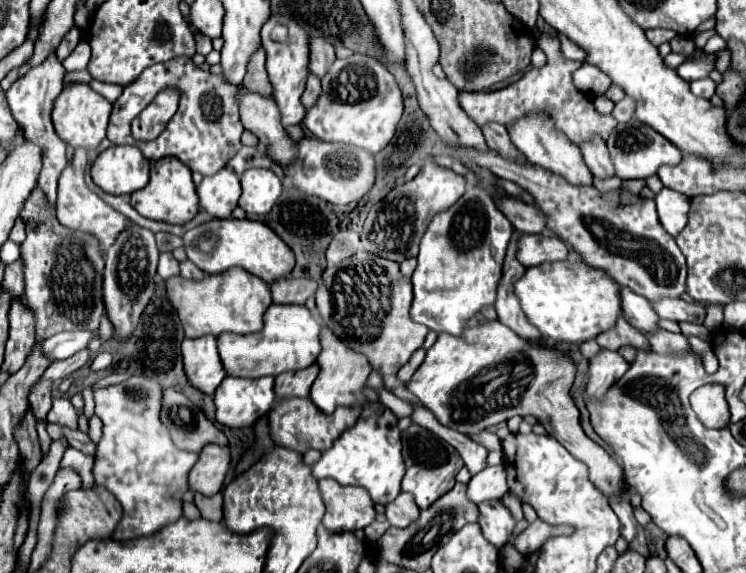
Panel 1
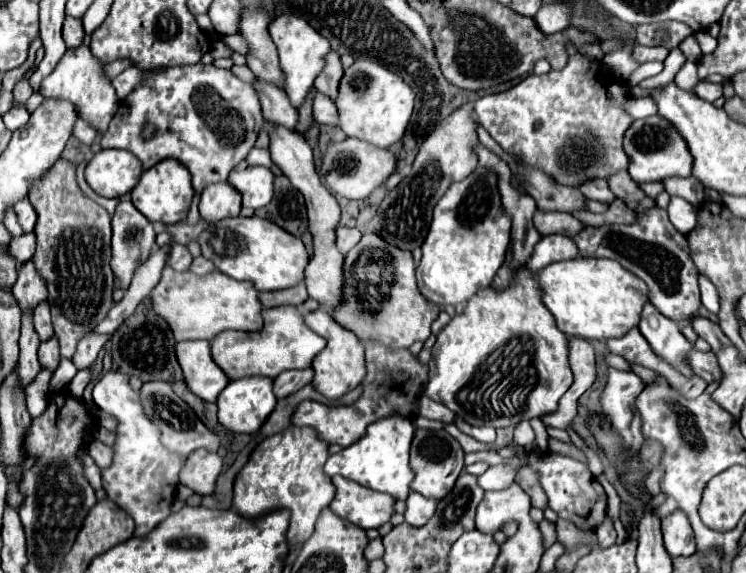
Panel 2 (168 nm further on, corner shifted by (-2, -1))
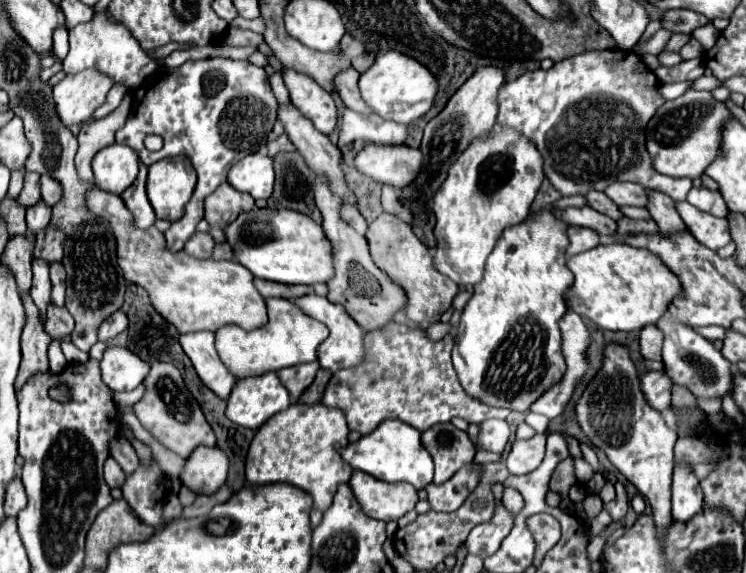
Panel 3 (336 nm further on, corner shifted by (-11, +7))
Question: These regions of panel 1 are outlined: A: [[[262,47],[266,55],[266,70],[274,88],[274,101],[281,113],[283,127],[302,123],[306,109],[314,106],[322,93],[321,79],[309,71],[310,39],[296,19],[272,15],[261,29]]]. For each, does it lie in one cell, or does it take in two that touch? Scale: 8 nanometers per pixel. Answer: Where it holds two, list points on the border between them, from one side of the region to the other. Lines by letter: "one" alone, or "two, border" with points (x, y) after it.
A: two, border (310, 73), (305, 79), (305, 89), (301, 99), (301, 103), (306, 108)

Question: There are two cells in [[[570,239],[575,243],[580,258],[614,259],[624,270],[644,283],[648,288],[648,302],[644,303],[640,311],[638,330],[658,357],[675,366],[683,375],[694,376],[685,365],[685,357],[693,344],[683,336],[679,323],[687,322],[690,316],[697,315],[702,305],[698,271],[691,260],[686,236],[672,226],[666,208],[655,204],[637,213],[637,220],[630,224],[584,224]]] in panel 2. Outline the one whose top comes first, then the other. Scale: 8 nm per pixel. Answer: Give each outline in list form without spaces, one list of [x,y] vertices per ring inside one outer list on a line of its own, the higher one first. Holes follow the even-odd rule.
[[[655,204],[637,213],[637,220],[630,224],[584,224],[570,239],[575,243],[580,258],[614,259],[624,270],[635,275],[648,288],[648,302],[665,317],[681,323],[698,314],[702,305],[698,271],[691,260],[686,236],[672,226],[666,208]]]
[[[646,302],[637,327],[658,357],[675,366],[683,375],[694,376],[685,365],[685,357],[693,344],[683,336],[678,322],[665,317],[651,302]]]

